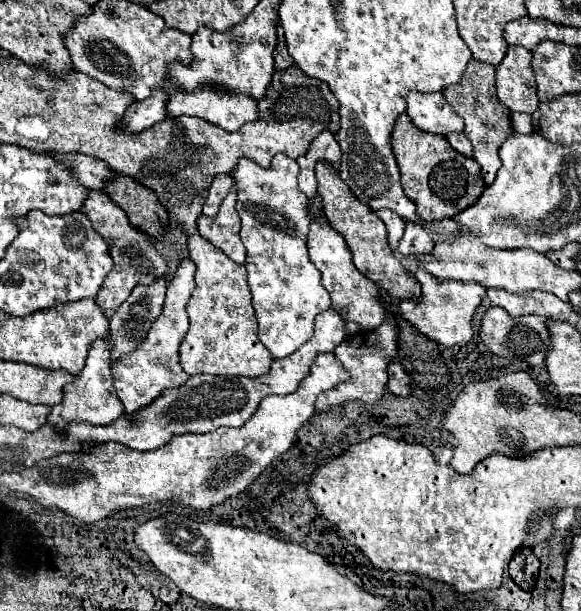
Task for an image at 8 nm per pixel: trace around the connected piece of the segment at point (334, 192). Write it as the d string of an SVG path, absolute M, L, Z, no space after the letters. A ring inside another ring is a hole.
M317 162L315 166L315 176L317 176L317 194L323 204L323 214L329 220L329 224L345 238L347 248L353 254L353 262L357 270L361 270L369 280L373 280L377 286L385 288L393 298L413 298L415 294L421 294L419 282L403 268L403 264L393 256L387 244L387 230L381 218L375 216L369 206L359 202L355 194L345 186L337 174L337 170L329 162Z

